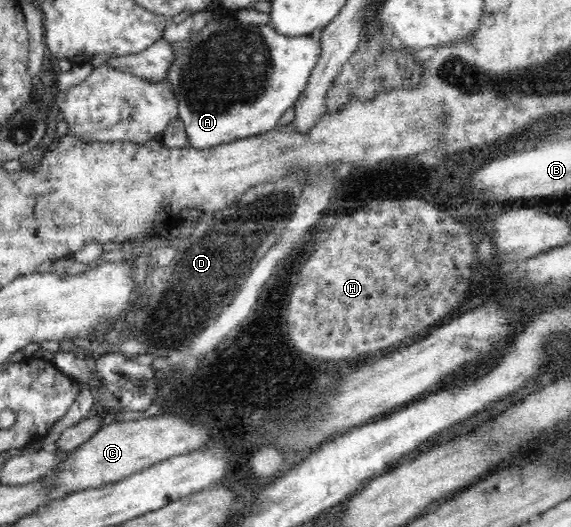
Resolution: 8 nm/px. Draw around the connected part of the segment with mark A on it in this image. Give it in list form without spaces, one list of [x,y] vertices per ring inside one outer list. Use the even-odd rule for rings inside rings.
[[[210,20],[200,31],[191,35],[187,48],[174,50],[174,59],[164,81],[172,88],[178,99],[178,114],[184,122],[190,146],[206,149],[260,135],[278,125],[278,119],[295,105],[300,94],[306,89],[318,57],[321,40],[311,34],[303,36],[285,36],[278,33],[269,24],[244,25],[228,33],[214,33],[214,20]]]

